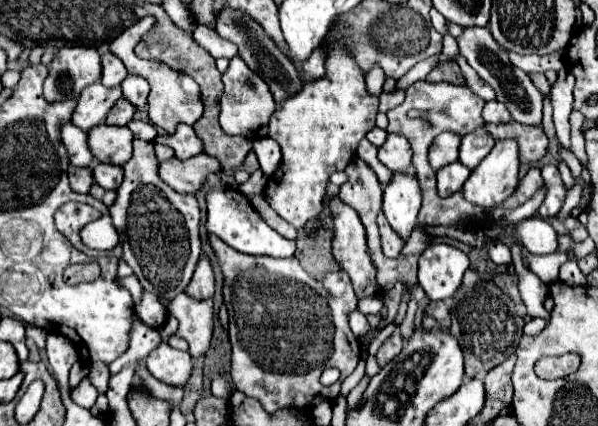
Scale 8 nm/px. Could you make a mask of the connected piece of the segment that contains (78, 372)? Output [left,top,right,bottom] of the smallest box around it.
[69,361,89,391]

